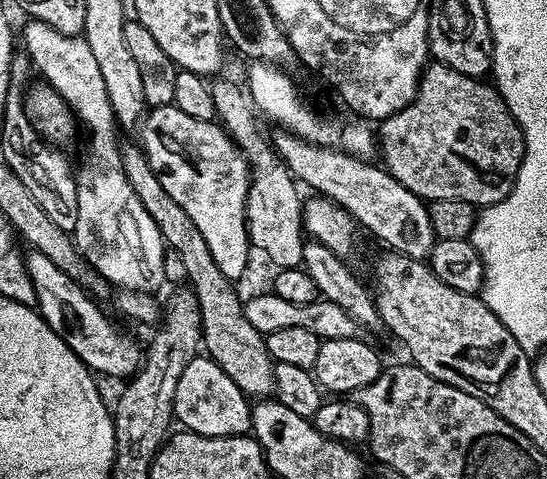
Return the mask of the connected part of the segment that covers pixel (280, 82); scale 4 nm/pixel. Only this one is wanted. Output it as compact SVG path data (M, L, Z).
M255 60L250 63L247 70L246 89L249 91L249 97L257 107L260 115L268 114L276 123L276 127L282 128L303 138L306 142L311 142L315 146L334 146L345 151L346 154L356 156L371 156L376 153L377 138L366 121L351 120L342 126L339 122L330 122L323 114L318 114L311 106L306 106L299 99L299 90L295 87L295 82L286 74L286 69L278 65L262 60Z

